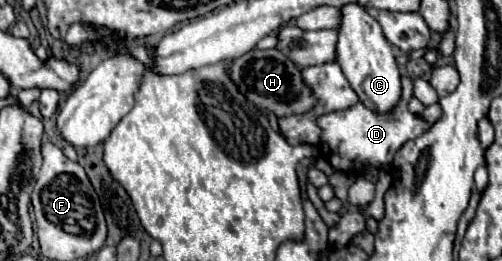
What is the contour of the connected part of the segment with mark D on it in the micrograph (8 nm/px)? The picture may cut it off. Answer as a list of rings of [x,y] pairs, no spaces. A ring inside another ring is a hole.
[[[404,79],[402,83],[402,97],[398,101],[398,105],[388,111],[388,113],[378,113],[372,111],[368,107],[364,107],[360,101],[344,111],[332,111],[332,113],[324,113],[320,117],[316,117],[318,127],[322,129],[322,137],[320,137],[320,153],[322,157],[336,169],[336,171],[344,171],[344,173],[362,173],[364,165],[370,163],[374,167],[382,167],[382,165],[390,165],[394,153],[410,139],[416,139],[418,135],[422,135],[424,131],[428,131],[430,123],[422,121],[416,115],[410,115],[406,105],[412,97],[412,81]]]

